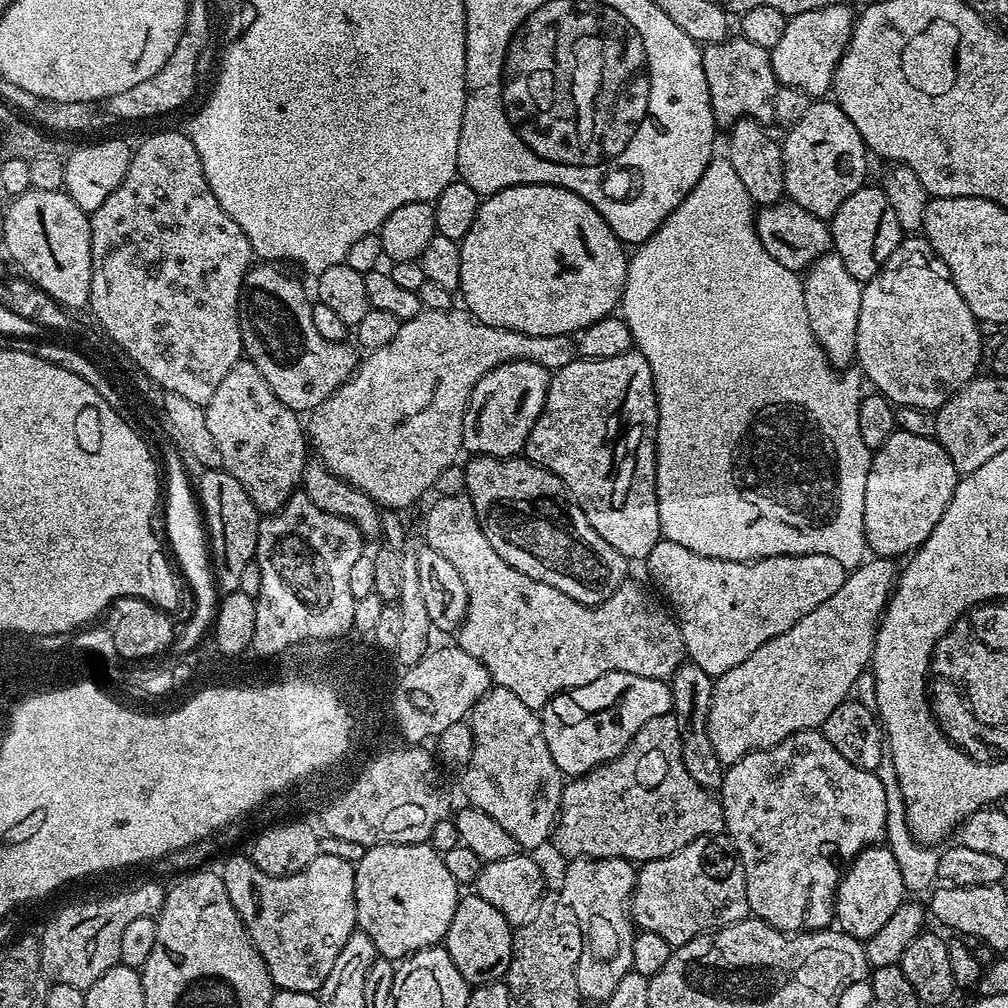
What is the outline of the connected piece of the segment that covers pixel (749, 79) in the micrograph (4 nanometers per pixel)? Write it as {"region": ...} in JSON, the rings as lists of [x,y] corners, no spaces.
{"region":[[[729,38],[717,44],[707,45],[703,49],[703,53],[702,66],[706,70],[706,86],[710,90],[712,113],[717,125],[731,126],[744,117],[759,122],[767,122],[766,120],[771,121],[773,119],[772,107],[774,106],[778,81],[774,74],[772,53],[769,49],[754,46],[754,42],[743,38]]]}

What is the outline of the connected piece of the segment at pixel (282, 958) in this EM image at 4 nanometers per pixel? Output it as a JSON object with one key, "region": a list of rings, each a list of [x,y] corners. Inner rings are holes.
{"region":[[[321,854],[314,858],[314,862],[310,862],[310,866],[306,866],[300,872],[289,876],[271,876],[258,870],[252,859],[244,855],[230,857],[225,862],[224,868],[222,867],[222,875],[226,894],[230,894],[230,902],[242,918],[244,929],[252,939],[252,945],[266,962],[273,985],[285,992],[319,993],[334,966],[334,958],[338,958],[338,950],[346,946],[350,934],[358,928],[354,864],[345,858]]]}

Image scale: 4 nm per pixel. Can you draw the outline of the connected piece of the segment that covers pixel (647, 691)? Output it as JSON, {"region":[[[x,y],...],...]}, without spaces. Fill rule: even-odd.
{"region":[[[611,672],[602,674],[602,678],[594,678],[594,682],[586,682],[586,686],[572,688],[568,692],[560,692],[550,698],[538,715],[542,726],[542,738],[546,738],[546,746],[550,750],[550,758],[558,766],[561,774],[568,778],[584,776],[599,764],[618,758],[626,750],[626,746],[650,722],[650,718],[667,716],[672,712],[672,689],[665,681],[658,678],[642,678],[629,672]]]}

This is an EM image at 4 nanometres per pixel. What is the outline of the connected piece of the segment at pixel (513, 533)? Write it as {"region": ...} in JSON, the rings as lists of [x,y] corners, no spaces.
{"region":[[[473,455],[469,460],[472,461],[464,468],[463,491],[468,495],[470,502],[474,506],[474,514],[482,526],[482,534],[486,534],[486,542],[490,542],[490,546],[494,546],[494,550],[498,550],[498,558],[502,558],[507,564],[514,566],[514,570],[526,574],[526,578],[546,582],[546,586],[554,586],[554,590],[562,590],[562,594],[574,598],[574,602],[582,602],[583,604],[606,602],[606,598],[610,598],[610,594],[614,594],[614,590],[618,590],[626,583],[629,579],[629,561],[625,560],[621,552],[614,550],[614,546],[610,546],[610,542],[606,542],[606,538],[602,538],[602,534],[598,534],[598,530],[594,530],[594,526],[590,526],[590,522],[586,522],[586,514],[582,514],[582,510],[576,505],[575,500],[568,495],[568,490],[564,487],[564,483],[554,473],[548,472],[545,468],[539,468],[531,460],[520,456]]]}

